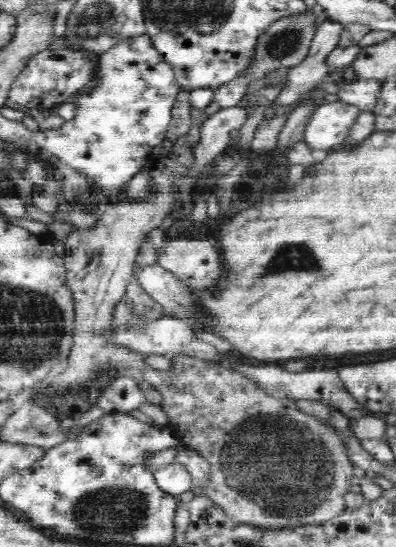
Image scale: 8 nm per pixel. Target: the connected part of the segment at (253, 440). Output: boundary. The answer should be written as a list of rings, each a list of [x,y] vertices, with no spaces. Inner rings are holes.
[[[173,355],[170,357],[170,365],[166,369],[153,369],[148,368],[145,372],[145,379],[149,382],[153,388],[155,388],[161,394],[162,401],[160,403],[161,409],[167,415],[166,427],[173,434],[173,437],[178,441],[182,441],[189,448],[198,451],[210,465],[210,473],[206,475],[205,481],[193,482],[187,490],[191,490],[194,497],[205,498],[211,500],[217,507],[221,508],[225,515],[229,516],[229,519],[233,520],[236,524],[247,524],[250,526],[261,527],[295,527],[295,525],[315,525],[317,519],[315,519],[315,513],[321,515],[321,507],[315,507],[319,503],[325,503],[327,501],[327,495],[331,491],[331,479],[339,477],[341,473],[341,479],[349,479],[353,477],[351,475],[354,469],[353,465],[349,463],[346,455],[345,446],[343,442],[339,440],[339,436],[331,430],[321,424],[319,418],[311,416],[309,413],[302,412],[297,406],[297,402],[291,398],[277,398],[272,394],[262,390],[259,386],[253,382],[245,379],[245,376],[233,372],[229,368],[225,369],[219,365],[218,367],[212,367],[209,363],[200,360],[183,361],[183,359],[173,359]]]

